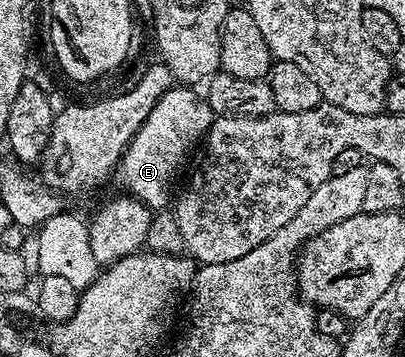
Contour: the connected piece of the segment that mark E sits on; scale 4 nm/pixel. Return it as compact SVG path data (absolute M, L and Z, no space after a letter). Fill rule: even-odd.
M171 87L152 107L148 119L144 119L140 131L136 131L129 147L118 160L116 178L126 188L123 190L151 210L162 211L167 208L171 200L170 188L173 187L186 156L197 145L199 148L200 142L210 130L210 124L214 122L215 115L205 96L198 94L197 97L194 93L197 92L190 87Z

